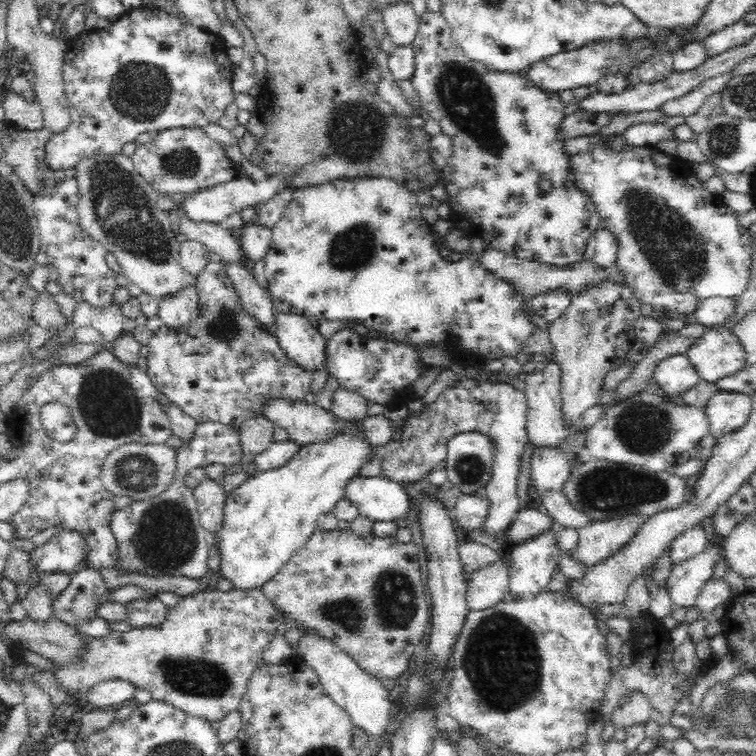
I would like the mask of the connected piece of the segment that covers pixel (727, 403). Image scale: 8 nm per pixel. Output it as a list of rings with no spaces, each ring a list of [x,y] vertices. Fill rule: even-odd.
[[[720,391],[704,408],[709,418],[710,432],[718,439],[744,426],[751,410],[751,398],[746,394]]]

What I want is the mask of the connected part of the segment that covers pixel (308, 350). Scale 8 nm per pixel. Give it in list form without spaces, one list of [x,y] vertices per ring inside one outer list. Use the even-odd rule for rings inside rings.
[[[277,313],[274,335],[286,356],[296,365],[310,373],[325,368],[326,341],[303,315]]]

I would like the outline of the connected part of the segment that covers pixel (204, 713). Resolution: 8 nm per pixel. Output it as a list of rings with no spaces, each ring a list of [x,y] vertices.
[[[235,589],[230,590],[230,592],[221,592],[218,590],[194,592],[194,594],[190,594],[190,596],[182,597],[182,600],[180,600],[173,609],[167,610],[167,618],[162,622],[162,625],[142,629],[134,628],[124,633],[112,631],[108,634],[104,634],[104,636],[98,636],[99,638],[88,637],[85,641],[85,650],[81,651],[81,654],[72,663],[56,663],[56,661],[53,661],[56,666],[48,673],[52,673],[54,681],[56,681],[68,695],[74,694],[81,699],[84,699],[84,696],[88,694],[89,690],[99,682],[122,679],[131,682],[138,688],[148,690],[154,700],[169,702],[192,717],[199,717],[210,723],[222,721],[228,714],[238,711],[238,707],[240,706],[239,702],[243,699],[244,694],[246,694],[249,678],[252,676],[254,669],[263,663],[264,650],[273,639],[278,637],[276,633],[277,628],[281,624],[284,624],[284,620],[283,614],[274,608],[260,589]]]

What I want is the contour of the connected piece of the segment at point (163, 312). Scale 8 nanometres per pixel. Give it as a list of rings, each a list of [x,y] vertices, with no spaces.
[[[186,285],[175,295],[159,301],[158,316],[164,325],[176,332],[188,329],[191,322],[199,317],[199,296],[195,287]]]

